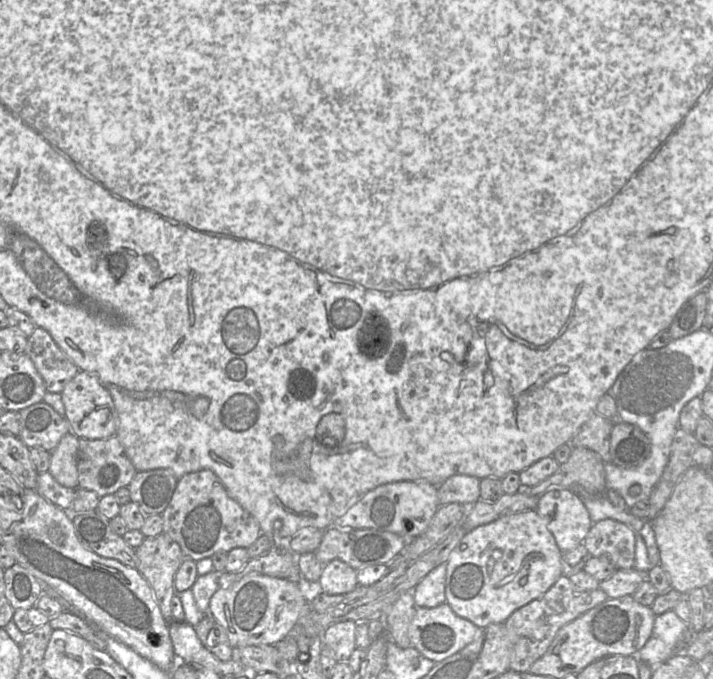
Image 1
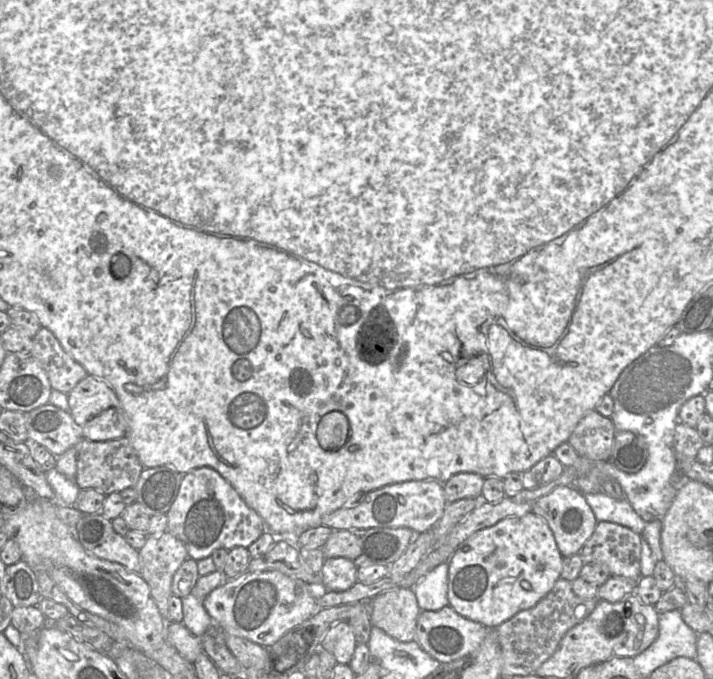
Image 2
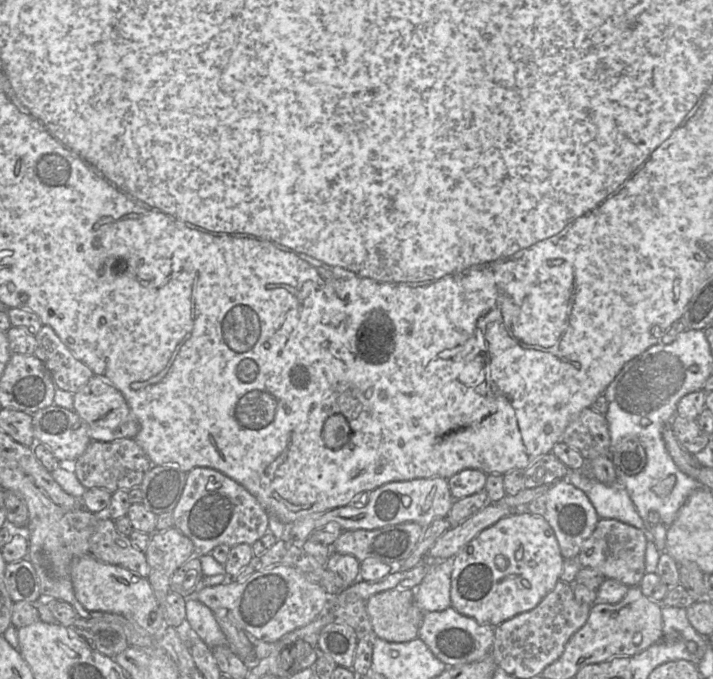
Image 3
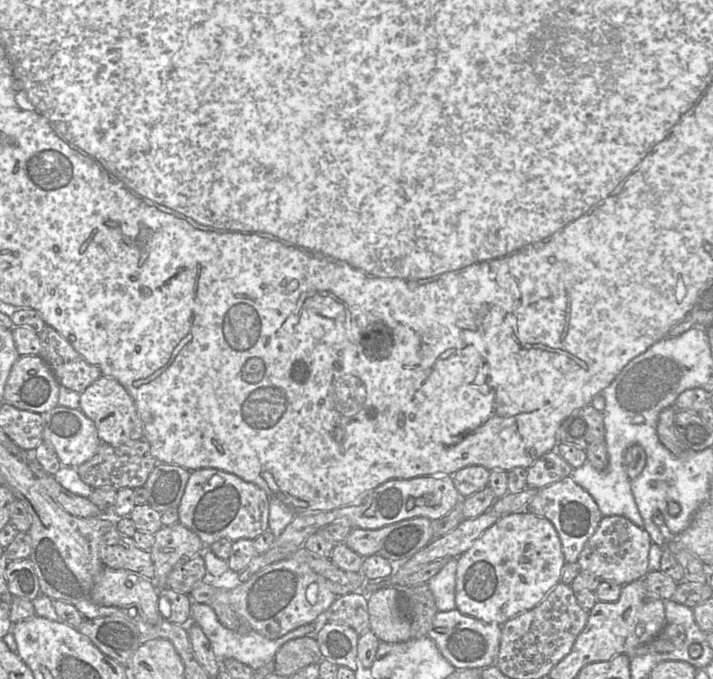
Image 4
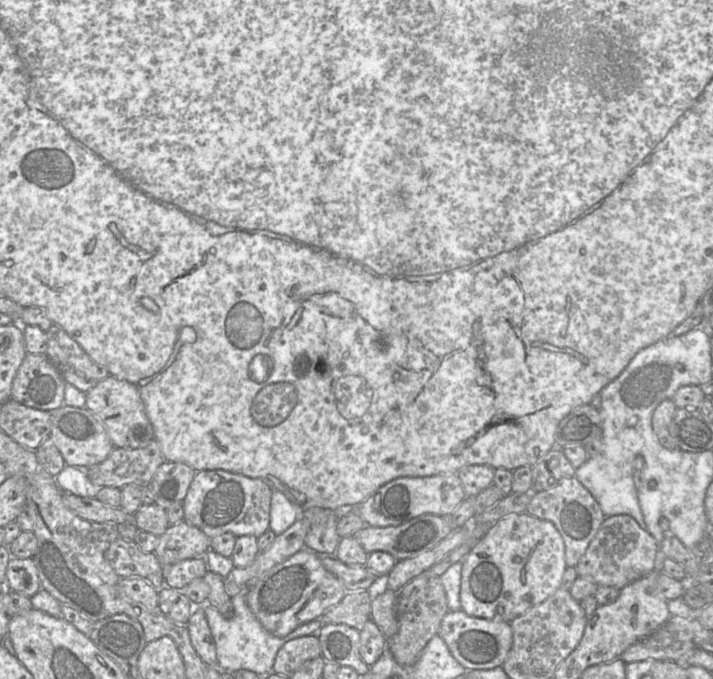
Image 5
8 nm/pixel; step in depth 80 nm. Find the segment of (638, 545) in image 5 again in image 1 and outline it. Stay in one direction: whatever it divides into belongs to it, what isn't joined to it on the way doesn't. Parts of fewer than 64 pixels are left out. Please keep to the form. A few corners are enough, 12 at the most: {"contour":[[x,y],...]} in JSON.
{"contour":[[613,519],[583,540],[592,557],[619,570],[635,565],[635,533]]}

